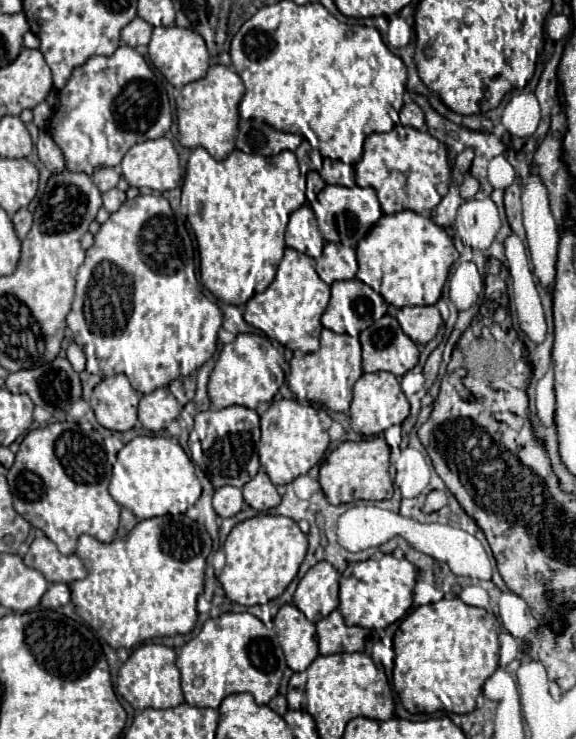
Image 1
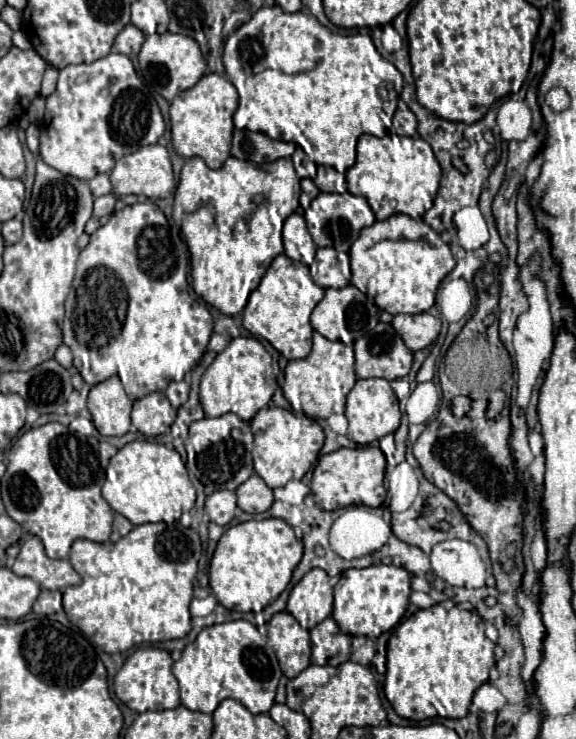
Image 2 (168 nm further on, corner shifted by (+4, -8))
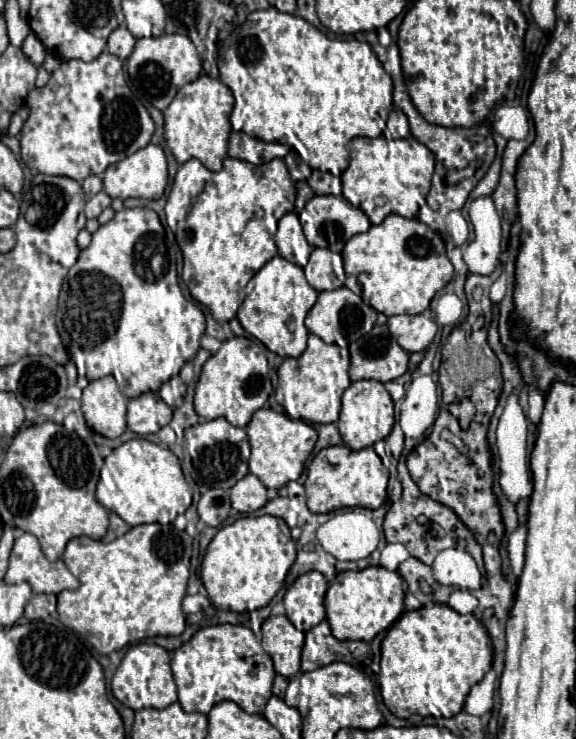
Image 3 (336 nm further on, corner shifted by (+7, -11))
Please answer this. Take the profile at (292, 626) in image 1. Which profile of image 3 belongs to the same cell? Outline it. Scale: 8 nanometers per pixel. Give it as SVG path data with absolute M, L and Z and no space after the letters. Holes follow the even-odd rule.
M268 617L262 623L262 647L272 657L276 673L286 679L300 673L304 633L298 631L288 617Z

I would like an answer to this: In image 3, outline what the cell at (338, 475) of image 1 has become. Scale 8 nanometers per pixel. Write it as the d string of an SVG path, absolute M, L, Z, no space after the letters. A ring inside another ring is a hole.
M334 445L322 449L308 467L306 477L306 497L308 509L312 513L332 513L344 507L364 507L378 509L386 503L388 469L372 447L352 451L346 445Z

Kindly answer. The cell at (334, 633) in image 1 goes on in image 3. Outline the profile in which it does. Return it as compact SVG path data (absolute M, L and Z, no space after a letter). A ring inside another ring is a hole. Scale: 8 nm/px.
M328 621L306 631L302 651L302 671L314 671L334 661L344 661L356 669L370 665L370 647L364 641L340 641L330 633Z

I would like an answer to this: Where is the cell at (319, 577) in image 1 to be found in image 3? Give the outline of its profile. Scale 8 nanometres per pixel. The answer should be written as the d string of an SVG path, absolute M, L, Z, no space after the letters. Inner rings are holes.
M310 571L300 575L288 593L284 595L286 615L298 627L298 631L310 631L310 627L318 625L326 617L324 595L328 589L328 581L322 573Z

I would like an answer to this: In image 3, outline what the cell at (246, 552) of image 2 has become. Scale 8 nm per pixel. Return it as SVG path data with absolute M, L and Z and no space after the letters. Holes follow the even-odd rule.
M272 515L264 517L244 517L234 521L232 525L224 525L216 537L210 541L206 555L202 559L202 569L200 569L200 579L208 591L208 599L212 601L214 607L224 609L224 611L256 611L266 607L272 597L280 591L288 569L292 567L296 559L296 543L290 537L290 527Z

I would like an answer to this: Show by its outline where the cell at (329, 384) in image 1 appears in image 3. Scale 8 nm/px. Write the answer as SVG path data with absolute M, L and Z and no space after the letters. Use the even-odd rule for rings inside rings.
M318 335L308 337L306 353L302 353L298 359L284 359L284 363L278 367L277 392L282 393L282 407L288 417L302 419L312 425L320 423L336 423L338 413L342 407L342 393L350 387L349 343L324 343Z

